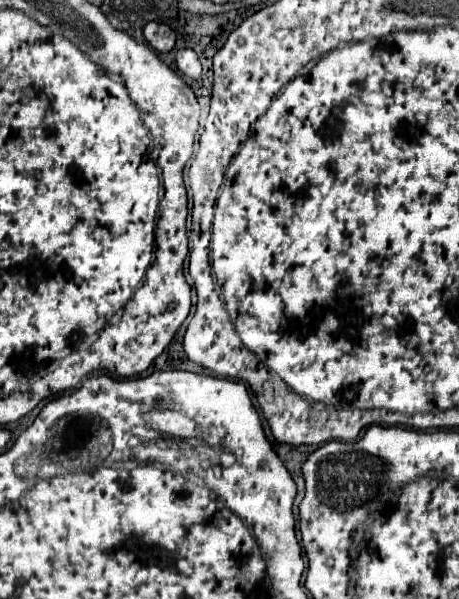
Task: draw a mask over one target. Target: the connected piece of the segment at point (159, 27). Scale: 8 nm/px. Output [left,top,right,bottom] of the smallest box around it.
[143,22,175,52]

